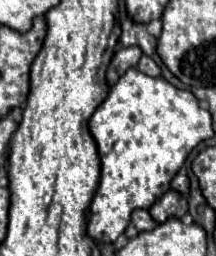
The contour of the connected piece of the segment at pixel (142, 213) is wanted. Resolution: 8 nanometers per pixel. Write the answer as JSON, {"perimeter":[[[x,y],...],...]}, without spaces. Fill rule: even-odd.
{"perimeter":[[[136,209],[136,211],[132,213],[130,225],[128,225],[128,229],[126,229],[126,235],[128,235],[128,237],[134,237],[134,235],[138,235],[138,233],[142,233],[142,231],[150,231],[150,229],[154,229],[154,227],[156,227],[156,221],[150,217],[150,213],[148,213],[146,209]]]}

